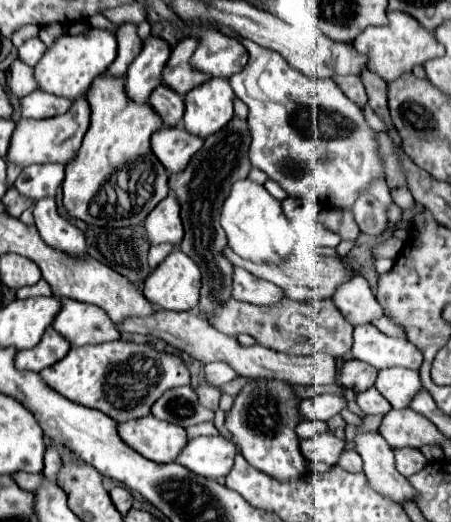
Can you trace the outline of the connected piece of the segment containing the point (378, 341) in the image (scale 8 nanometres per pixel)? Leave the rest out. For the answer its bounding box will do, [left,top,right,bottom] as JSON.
[352,325,422,369]

